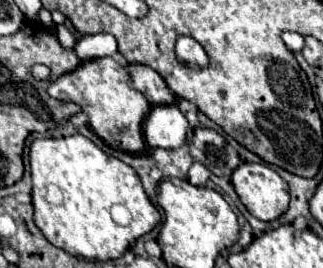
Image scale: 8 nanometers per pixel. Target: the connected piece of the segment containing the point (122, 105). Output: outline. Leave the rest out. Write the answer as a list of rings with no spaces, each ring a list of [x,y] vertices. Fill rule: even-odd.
[[[101,57],[101,59],[85,61],[75,71],[65,73],[57,81],[53,81],[47,91],[55,99],[77,103],[83,109],[83,113],[89,115],[91,129],[107,145],[121,151],[139,153],[145,149],[145,141],[141,135],[141,121],[149,113],[151,105],[143,93],[133,89],[131,83],[133,83],[131,73],[127,71],[125,65],[121,65],[113,57]]]

